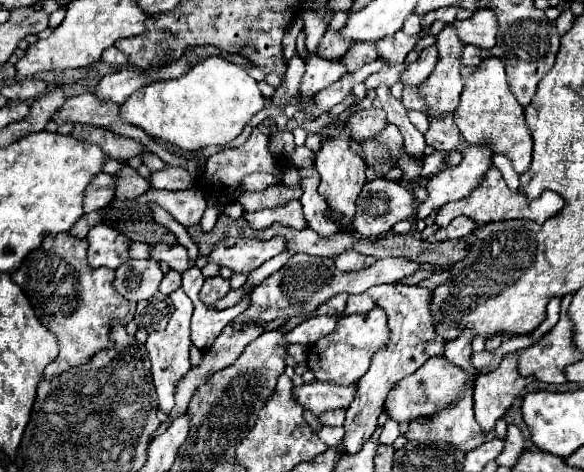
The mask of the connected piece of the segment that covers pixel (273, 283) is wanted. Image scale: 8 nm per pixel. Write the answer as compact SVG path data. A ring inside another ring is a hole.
M297 253L279 271L275 271L271 277L267 277L261 285L257 285L253 289L251 307L245 313L241 313L233 323L235 323L235 329L239 329L245 323L267 323L271 319L291 319L295 315L315 311L321 303L325 303L329 297L333 297L337 293L343 293L343 291L347 291L351 295L365 293L367 289L371 289L375 285L401 281L407 275L415 273L419 267L421 267L419 263L407 261L403 257L385 257L385 259L377 259L371 267L365 267L361 271L341 273L335 267L333 259Z

